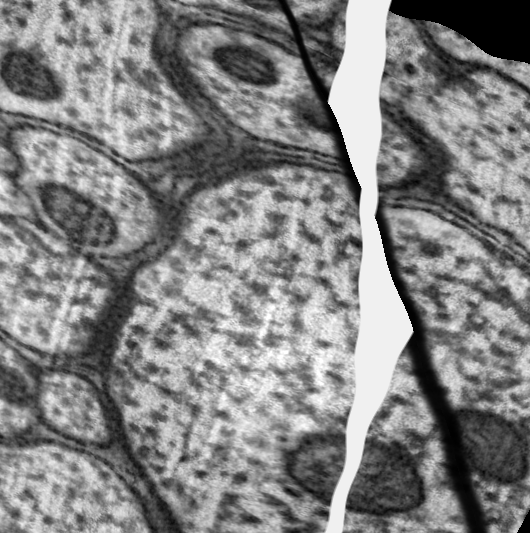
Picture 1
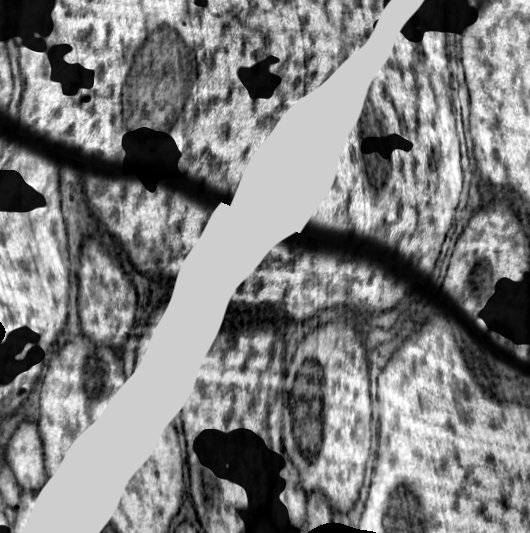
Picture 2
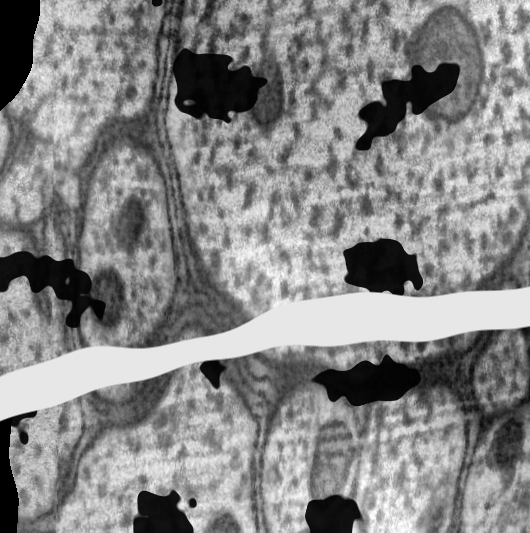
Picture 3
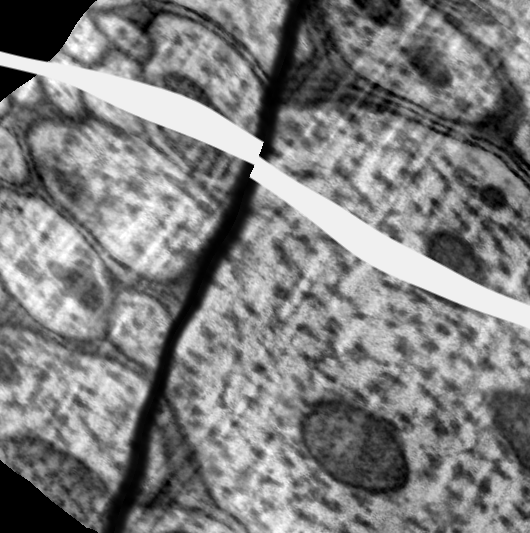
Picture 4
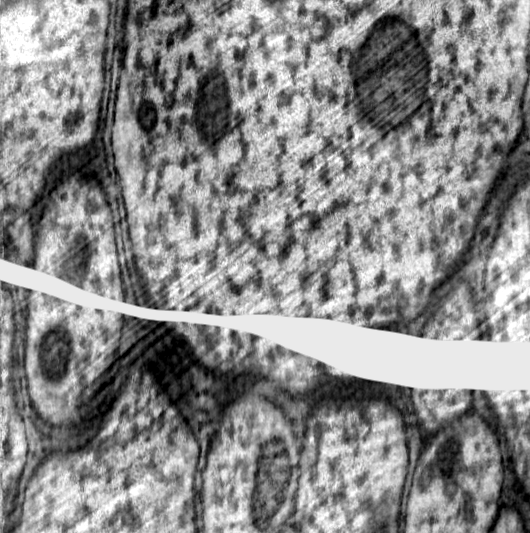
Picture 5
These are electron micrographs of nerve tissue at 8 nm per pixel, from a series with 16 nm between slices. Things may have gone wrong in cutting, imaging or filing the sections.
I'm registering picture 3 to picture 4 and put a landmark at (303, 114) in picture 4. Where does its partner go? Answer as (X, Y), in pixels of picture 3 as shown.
(241, 299)

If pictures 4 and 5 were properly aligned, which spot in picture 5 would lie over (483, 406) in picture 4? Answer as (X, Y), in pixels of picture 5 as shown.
(285, 3)

